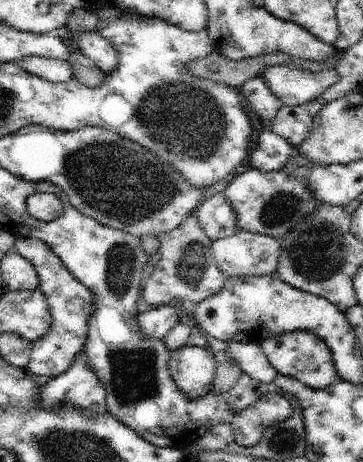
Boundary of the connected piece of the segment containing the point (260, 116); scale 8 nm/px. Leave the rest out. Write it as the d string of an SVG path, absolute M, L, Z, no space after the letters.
M262 75L247 81L241 87L240 92L244 96L245 104L257 126L259 126L260 121L272 122L284 106L272 93L272 90L269 90L269 85Z

